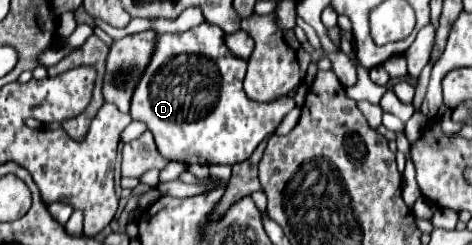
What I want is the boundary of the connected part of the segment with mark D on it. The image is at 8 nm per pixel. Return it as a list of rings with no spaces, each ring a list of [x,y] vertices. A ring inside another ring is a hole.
[[[204,21],[202,25],[190,27],[184,33],[160,35],[148,71],[144,71],[134,91],[130,115],[132,119],[146,123],[148,131],[152,131],[152,135],[156,137],[160,155],[170,161],[180,161],[186,165],[242,163],[252,155],[252,151],[258,147],[262,139],[266,139],[276,131],[284,115],[296,107],[294,99],[290,97],[280,99],[280,103],[268,103],[268,107],[260,107],[260,103],[248,101],[242,89],[244,75],[246,75],[246,59],[240,59],[232,51],[228,51],[224,43],[224,31],[212,23]]]

